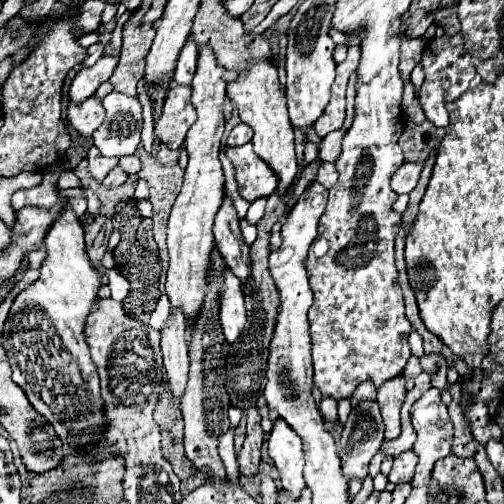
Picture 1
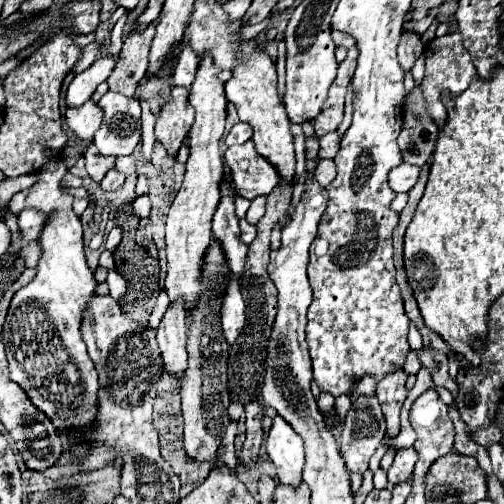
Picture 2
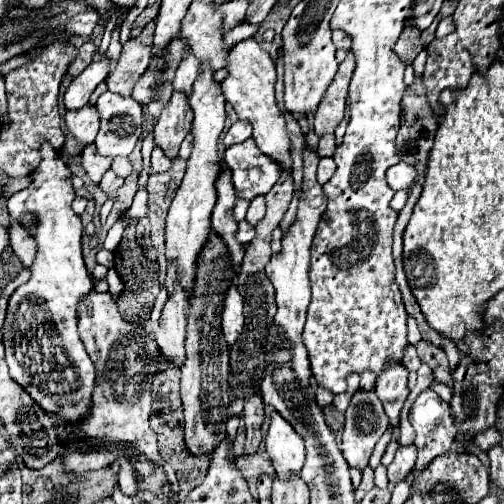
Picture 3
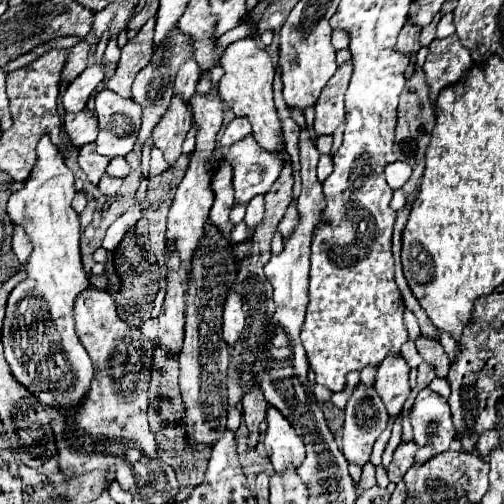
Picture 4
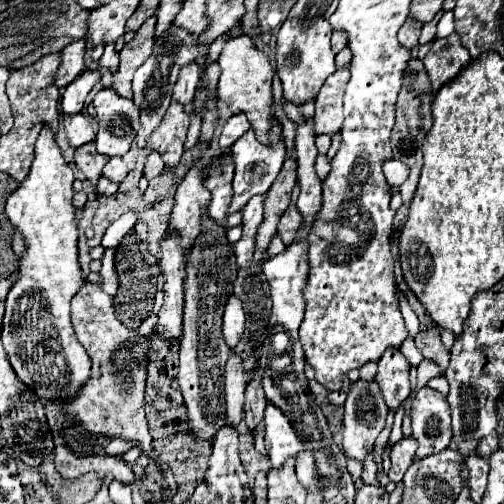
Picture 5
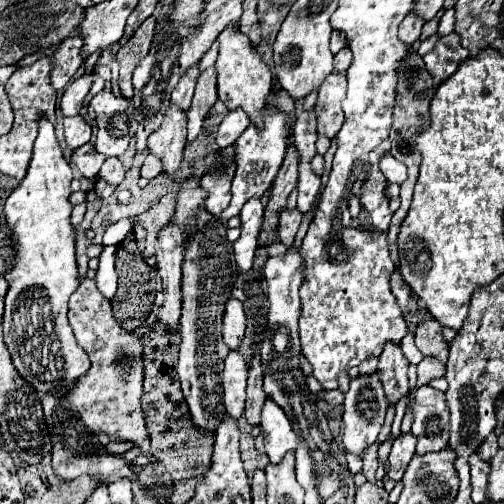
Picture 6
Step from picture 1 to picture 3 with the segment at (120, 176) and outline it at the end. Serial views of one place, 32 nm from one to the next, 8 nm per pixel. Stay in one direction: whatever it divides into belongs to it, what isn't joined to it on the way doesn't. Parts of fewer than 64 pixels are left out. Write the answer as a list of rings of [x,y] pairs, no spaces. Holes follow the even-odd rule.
[[[106,172],[104,176],[102,176],[102,180],[100,180],[100,190],[104,192],[104,194],[114,194],[120,186],[122,186],[122,182],[124,182],[124,178],[120,178],[120,176],[116,176],[114,172]]]

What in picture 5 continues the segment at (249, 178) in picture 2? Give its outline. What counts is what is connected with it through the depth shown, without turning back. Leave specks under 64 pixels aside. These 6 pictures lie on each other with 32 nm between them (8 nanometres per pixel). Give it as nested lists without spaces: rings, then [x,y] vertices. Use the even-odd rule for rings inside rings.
[[[274,116],[274,122],[270,124],[270,130],[268,130],[268,140],[272,144],[262,144],[254,132],[254,128],[250,128],[240,140],[236,140],[232,144],[232,160],[236,164],[236,172],[234,172],[234,182],[232,182],[232,190],[234,190],[234,198],[232,198],[232,204],[228,208],[228,216],[238,212],[240,208],[246,206],[246,202],[256,196],[256,194],[266,194],[272,186],[272,182],[276,180],[280,168],[282,168],[282,162],[286,158],[286,146],[284,146],[284,136],[282,136],[282,120]]]

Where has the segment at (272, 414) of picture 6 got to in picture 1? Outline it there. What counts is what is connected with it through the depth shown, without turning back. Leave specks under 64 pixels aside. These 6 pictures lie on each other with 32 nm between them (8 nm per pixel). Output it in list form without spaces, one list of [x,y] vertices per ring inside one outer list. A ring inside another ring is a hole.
[[[280,418],[274,422],[274,428],[268,436],[268,454],[274,460],[274,466],[278,468],[282,486],[290,490],[296,498],[306,486],[302,478],[304,450],[300,436],[292,428],[288,428],[288,424]]]

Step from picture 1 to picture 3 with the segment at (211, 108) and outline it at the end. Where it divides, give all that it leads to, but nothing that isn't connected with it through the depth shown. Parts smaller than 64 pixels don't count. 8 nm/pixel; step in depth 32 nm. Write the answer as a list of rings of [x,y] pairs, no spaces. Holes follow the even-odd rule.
[[[202,66],[200,76],[194,84],[194,92],[188,98],[190,106],[194,110],[194,124],[192,124],[192,134],[194,134],[194,150],[188,158],[188,168],[186,176],[176,190],[176,196],[172,200],[172,206],[168,210],[166,218],[166,256],[168,256],[168,276],[166,276],[166,290],[172,292],[174,278],[178,278],[180,286],[190,292],[192,290],[192,280],[196,274],[196,256],[202,250],[204,242],[208,240],[208,228],[210,228],[210,214],[216,204],[216,188],[214,182],[220,172],[220,158],[218,158],[218,136],[224,128],[224,96],[220,92],[220,84],[212,80],[212,68]]]

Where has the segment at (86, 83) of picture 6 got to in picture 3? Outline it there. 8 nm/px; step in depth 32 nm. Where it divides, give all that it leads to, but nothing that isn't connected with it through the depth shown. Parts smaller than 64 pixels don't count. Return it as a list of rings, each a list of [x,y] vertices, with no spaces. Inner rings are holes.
[[[96,60],[92,62],[80,76],[76,76],[66,94],[64,94],[64,106],[66,110],[78,110],[82,106],[88,104],[90,100],[90,94],[94,92],[94,88],[106,80],[108,76],[108,68],[110,68],[110,62],[108,60]]]

